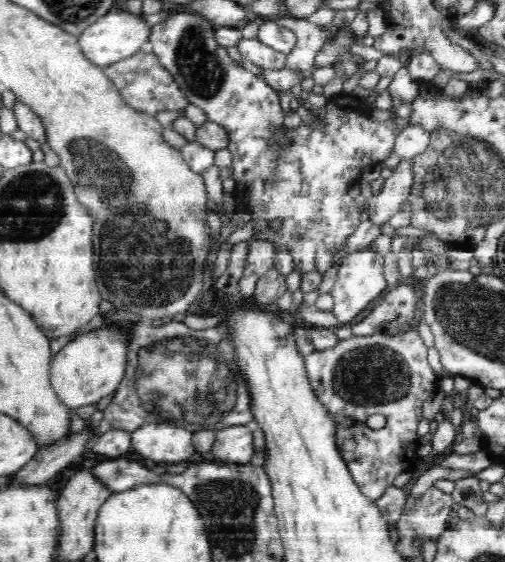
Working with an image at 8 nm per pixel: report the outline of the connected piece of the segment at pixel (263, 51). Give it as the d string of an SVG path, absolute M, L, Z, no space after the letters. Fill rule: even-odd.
M257 37L244 38L234 44L240 52L240 56L251 60L258 66L264 68L284 68L287 61L287 53L276 50L267 44L264 44Z

